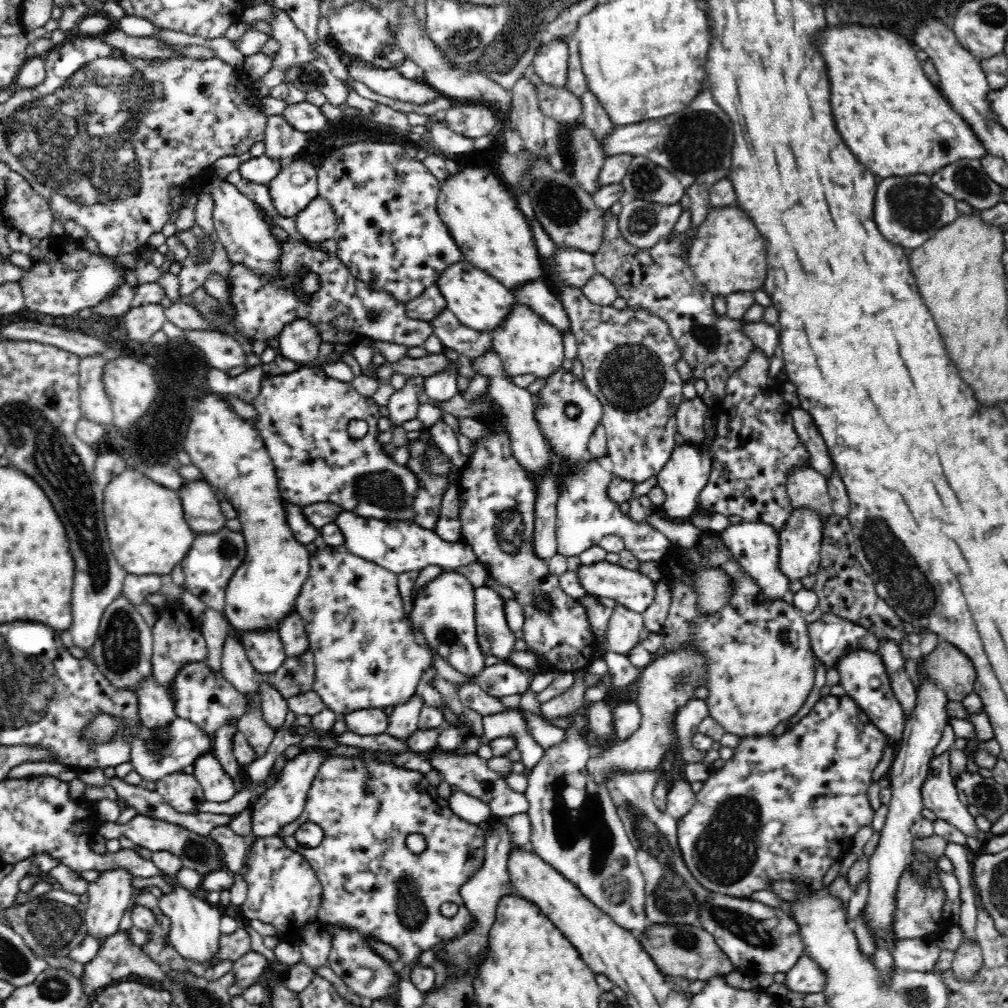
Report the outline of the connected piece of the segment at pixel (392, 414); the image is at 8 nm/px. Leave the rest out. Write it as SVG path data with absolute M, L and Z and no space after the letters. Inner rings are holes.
M414 376L406 378L405 386L390 397L387 408L389 410L389 420L393 428L394 424L401 424L406 420L417 418L417 410L420 406L417 392L423 390L424 377Z

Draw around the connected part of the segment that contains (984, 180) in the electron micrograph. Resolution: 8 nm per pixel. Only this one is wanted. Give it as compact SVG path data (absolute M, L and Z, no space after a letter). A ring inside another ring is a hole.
M962 159L950 163L932 176L934 186L957 201L965 201L974 208L974 213L982 212L1002 202L1000 194L1004 190L996 184L980 163L980 159Z

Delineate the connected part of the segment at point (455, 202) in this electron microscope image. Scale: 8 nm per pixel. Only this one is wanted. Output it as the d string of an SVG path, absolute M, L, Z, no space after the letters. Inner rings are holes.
M465 157L458 158L459 169L456 174L450 174L445 181L439 181L438 215L445 222L452 239L461 249L464 260L474 267L484 270L496 281L512 290L516 287L526 286L543 278L546 267L542 256L538 254L537 244L533 236L531 220L528 220L519 208L515 194L506 187L502 179L490 173L485 166L480 167L469 162Z

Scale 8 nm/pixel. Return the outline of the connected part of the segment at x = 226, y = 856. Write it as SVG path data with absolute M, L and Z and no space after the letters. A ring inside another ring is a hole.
M218 826L209 835L219 844L222 850L224 870L232 876L237 873L244 864L244 857L248 846L243 837L239 837L228 826Z

